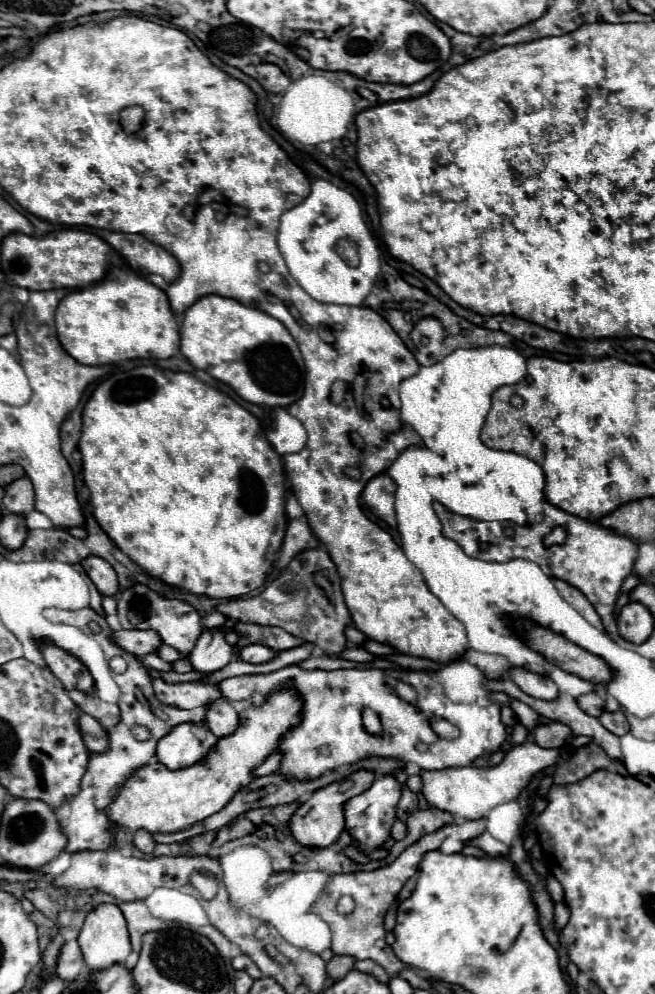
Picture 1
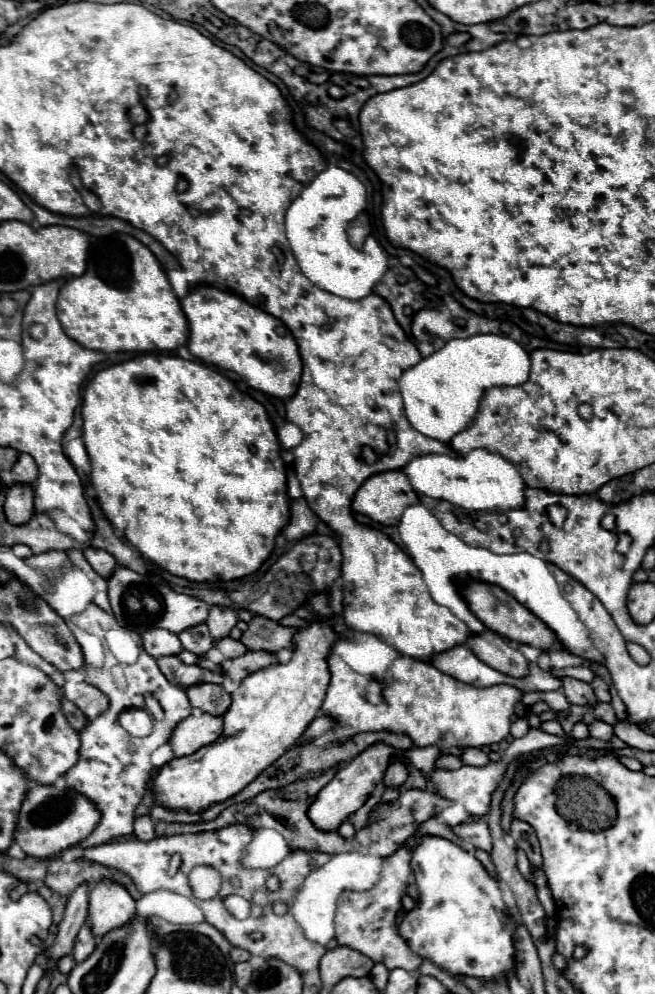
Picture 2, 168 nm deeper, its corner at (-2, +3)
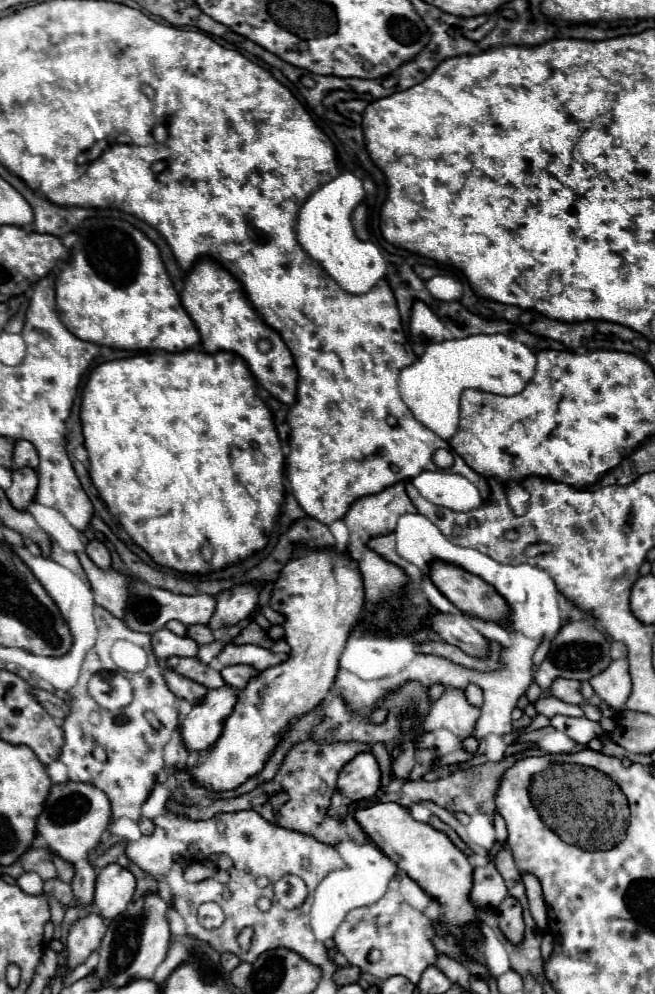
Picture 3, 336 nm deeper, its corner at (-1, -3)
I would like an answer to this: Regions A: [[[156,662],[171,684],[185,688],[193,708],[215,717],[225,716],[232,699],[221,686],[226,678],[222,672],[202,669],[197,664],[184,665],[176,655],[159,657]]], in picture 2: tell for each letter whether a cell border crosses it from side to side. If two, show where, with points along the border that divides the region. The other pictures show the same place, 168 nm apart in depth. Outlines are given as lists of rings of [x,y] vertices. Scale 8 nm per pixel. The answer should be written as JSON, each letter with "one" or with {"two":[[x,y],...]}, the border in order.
{"A":{"two":[[220,685],[212,682],[200,682],[185,688]]}}

